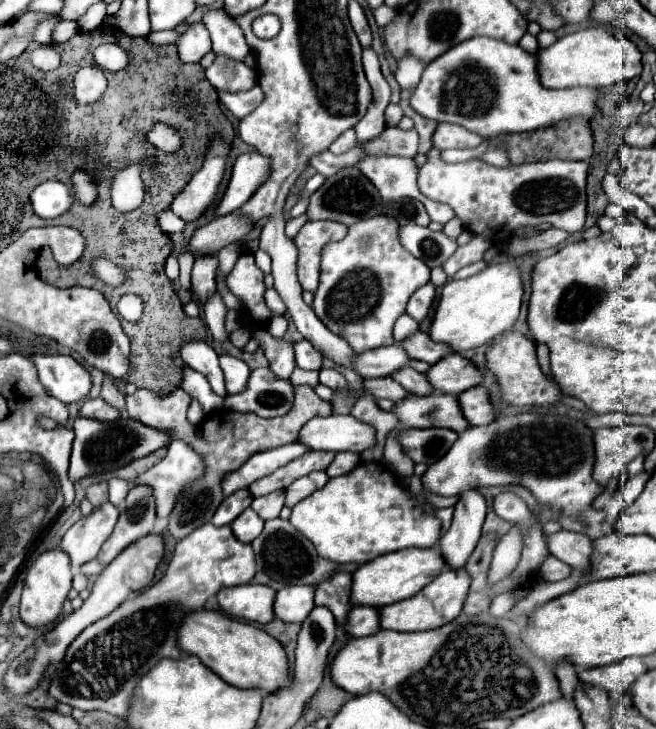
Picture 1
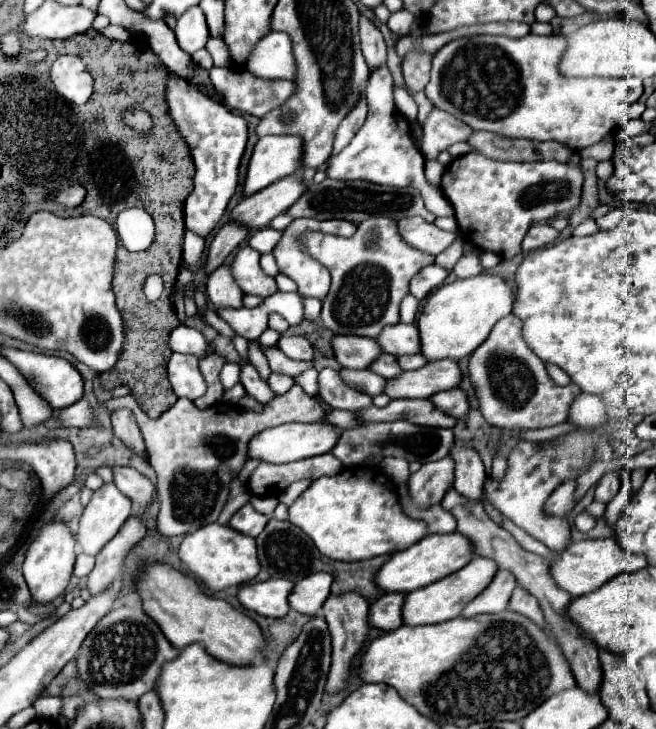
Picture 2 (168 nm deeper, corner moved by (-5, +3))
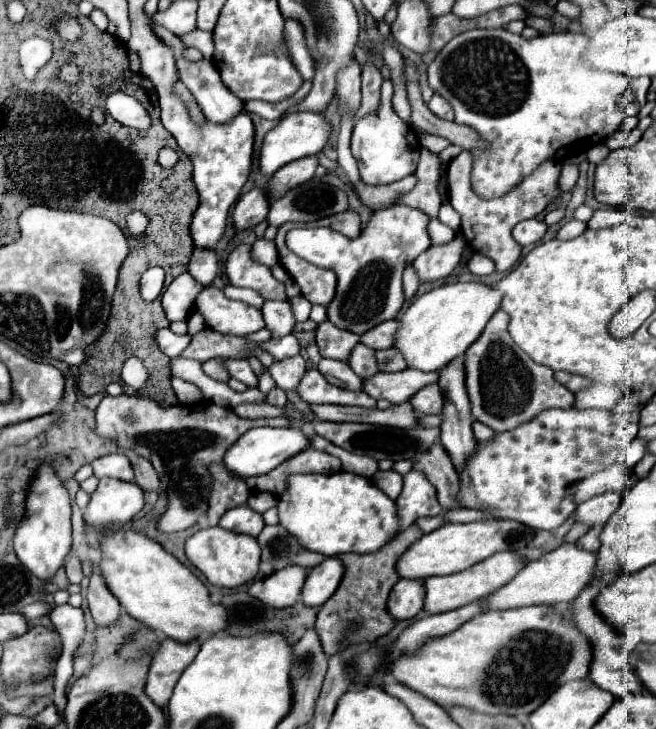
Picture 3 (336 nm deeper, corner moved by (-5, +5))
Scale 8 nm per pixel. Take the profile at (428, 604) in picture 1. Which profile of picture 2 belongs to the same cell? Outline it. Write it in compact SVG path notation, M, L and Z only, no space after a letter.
M475 556L465 568L461 568L455 574L449 574L443 580L437 580L429 586L417 588L413 592L407 594L405 598L405 606L403 606L403 620L407 626L419 626L419 624L439 624L451 618L457 618L461 614L461 610L477 596L481 594L489 582L493 580L493 576L497 574L499 566L497 562L493 562L491 558L481 558Z

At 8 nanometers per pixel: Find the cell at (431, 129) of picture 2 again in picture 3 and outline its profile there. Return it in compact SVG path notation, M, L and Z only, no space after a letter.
M433 96L431 100L429 100L429 110L435 114L435 116L439 116L439 118L443 118L443 120L453 120L453 108L449 106L449 102L445 100L445 98L441 98L441 96Z

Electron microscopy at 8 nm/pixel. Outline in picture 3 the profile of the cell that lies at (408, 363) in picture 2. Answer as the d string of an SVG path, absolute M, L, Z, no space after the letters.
M387 348L387 350L377 352L377 360L379 360L379 368L383 372L399 372L399 370L407 368L407 362L399 348Z

